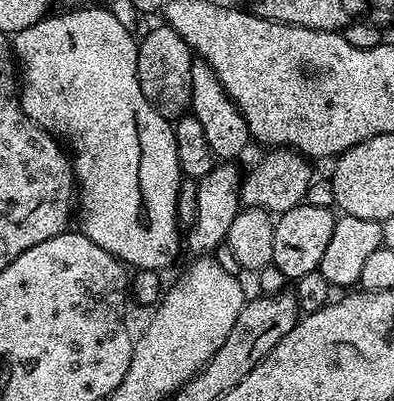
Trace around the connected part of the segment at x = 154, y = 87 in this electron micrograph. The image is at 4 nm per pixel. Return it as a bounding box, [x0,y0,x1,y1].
[137,23,193,121]

